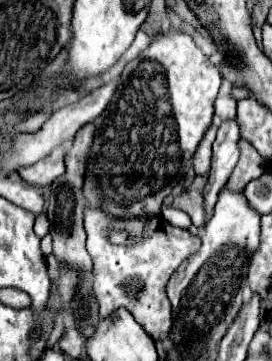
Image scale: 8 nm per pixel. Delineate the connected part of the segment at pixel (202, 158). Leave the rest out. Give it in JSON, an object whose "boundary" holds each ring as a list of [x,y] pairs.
{"boundary":[[[214,119],[212,121],[212,127],[208,127],[208,131],[204,133],[204,141],[200,141],[200,147],[196,149],[194,157],[192,157],[192,163],[194,163],[194,171],[196,175],[204,175],[208,173],[211,168],[212,158],[212,143],[216,139],[216,131],[218,131],[218,125],[220,125],[220,119]]]}

